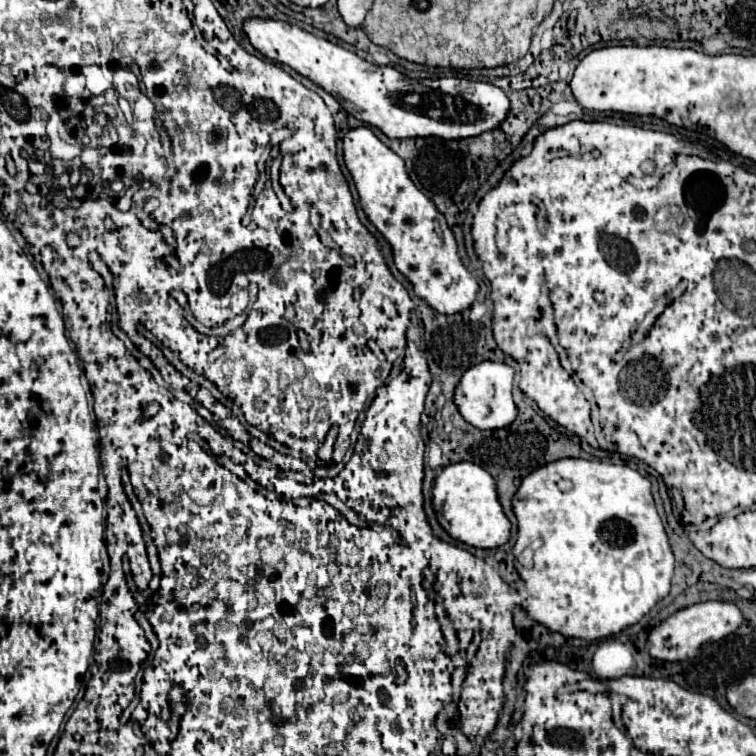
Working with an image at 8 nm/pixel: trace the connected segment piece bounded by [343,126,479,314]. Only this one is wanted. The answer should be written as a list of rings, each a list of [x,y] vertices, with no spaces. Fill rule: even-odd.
[[[367,126],[351,128],[343,136],[343,160],[353,176],[363,212],[391,246],[395,268],[411,282],[415,296],[425,300],[439,314],[457,314],[471,306],[479,292],[479,284],[461,264],[453,232],[443,214],[413,186],[411,178],[405,174],[403,160]]]

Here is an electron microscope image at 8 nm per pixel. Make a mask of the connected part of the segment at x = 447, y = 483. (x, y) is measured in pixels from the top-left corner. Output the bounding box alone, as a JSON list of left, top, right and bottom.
[433,462,511,548]

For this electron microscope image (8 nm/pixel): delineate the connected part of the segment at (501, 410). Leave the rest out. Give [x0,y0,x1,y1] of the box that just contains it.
[453,360,517,430]

